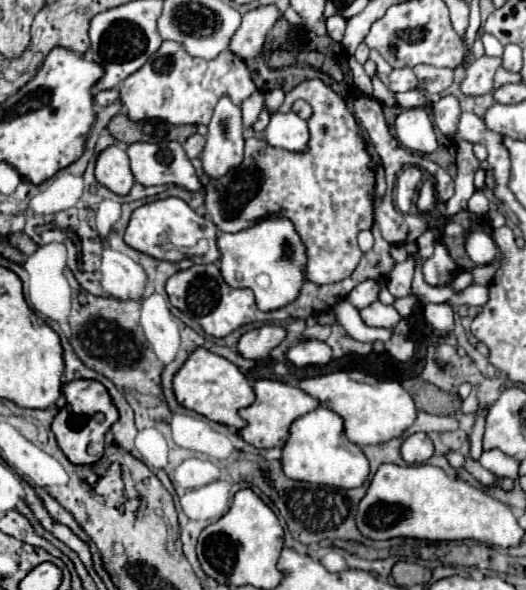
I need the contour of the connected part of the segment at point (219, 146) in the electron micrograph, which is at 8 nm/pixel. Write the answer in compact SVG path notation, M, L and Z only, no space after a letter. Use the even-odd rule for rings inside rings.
M222 95L212 121L208 123L206 145L202 149L202 165L210 177L222 177L228 169L242 163L244 137L240 107L234 105L228 95Z

